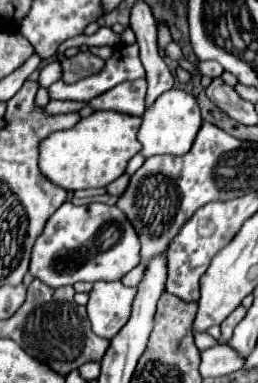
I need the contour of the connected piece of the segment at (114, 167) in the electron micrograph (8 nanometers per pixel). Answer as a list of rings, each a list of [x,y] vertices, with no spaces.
[[[98,110],[88,118],[82,118],[74,128],[50,134],[40,146],[40,170],[46,178],[64,190],[100,188],[114,182],[126,172],[126,166],[142,144],[136,140],[136,132],[142,124],[140,116],[122,112]]]

